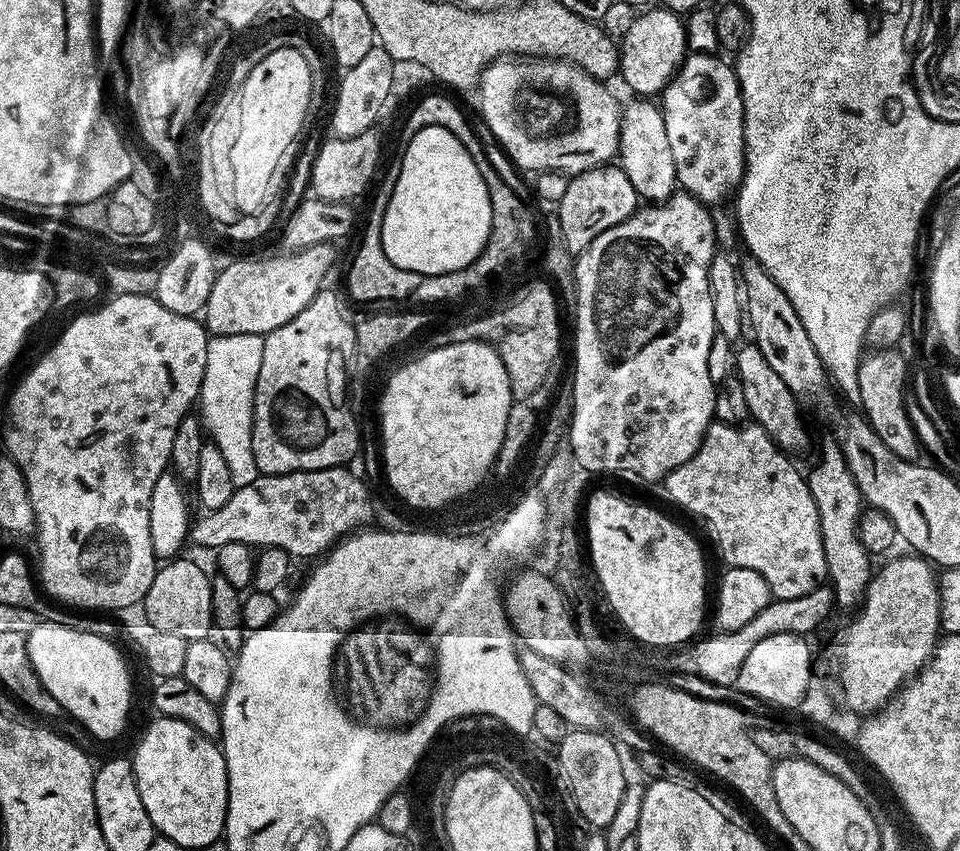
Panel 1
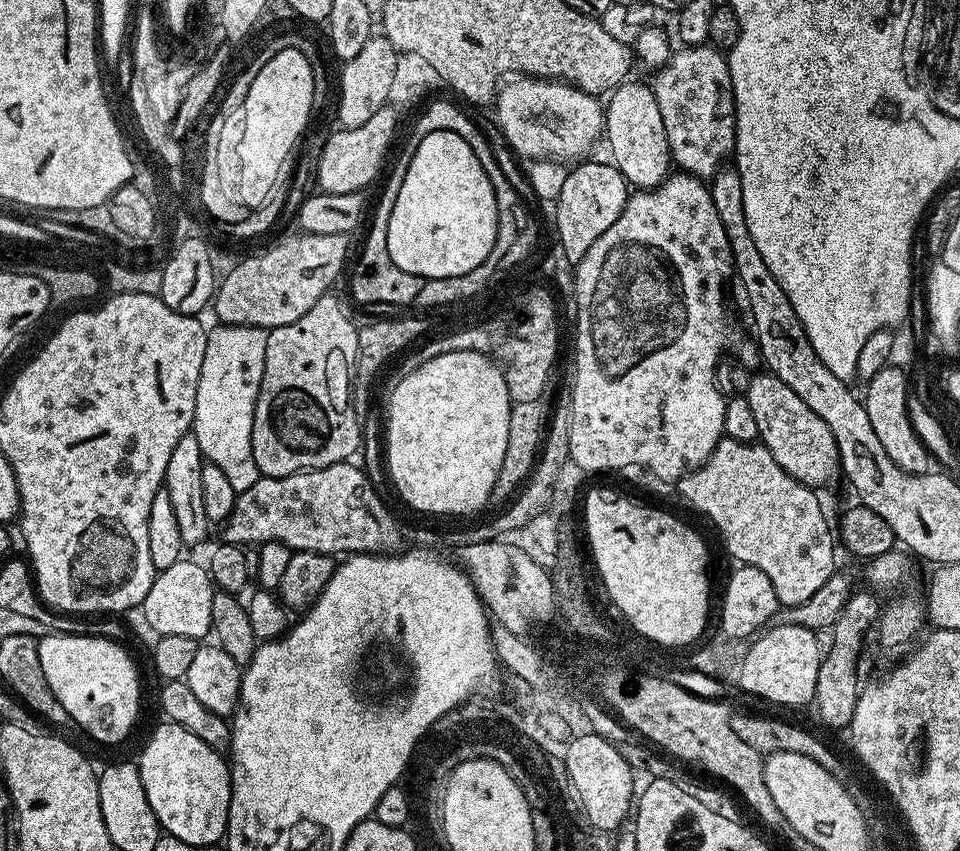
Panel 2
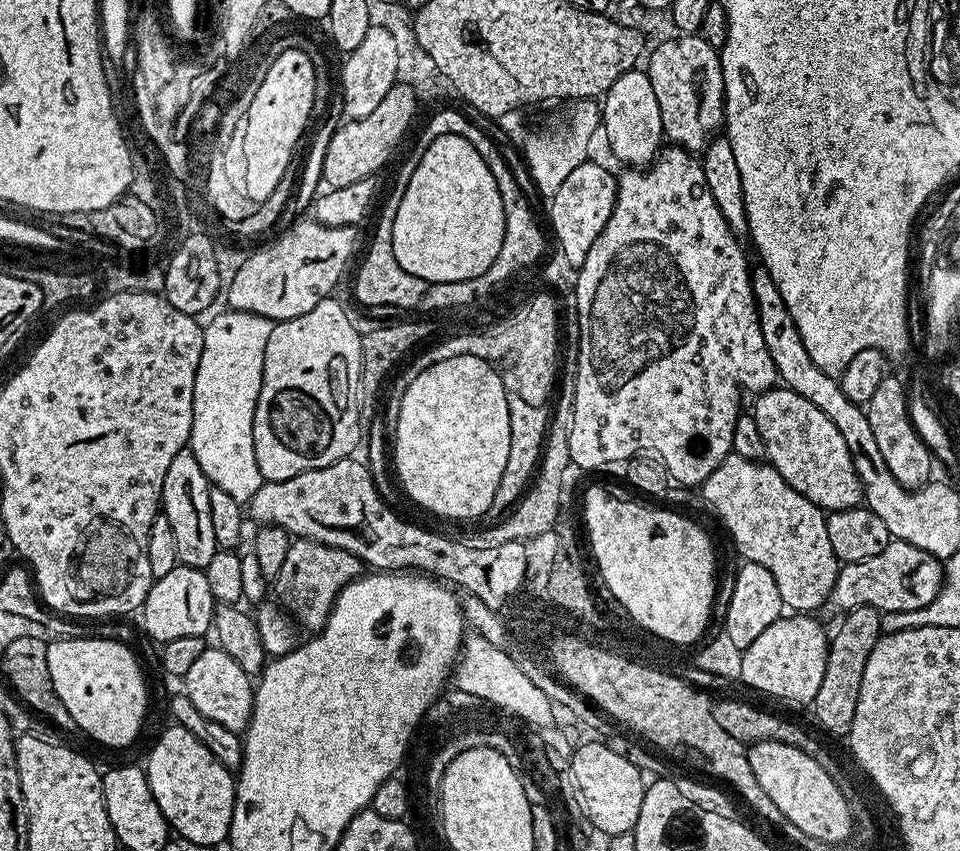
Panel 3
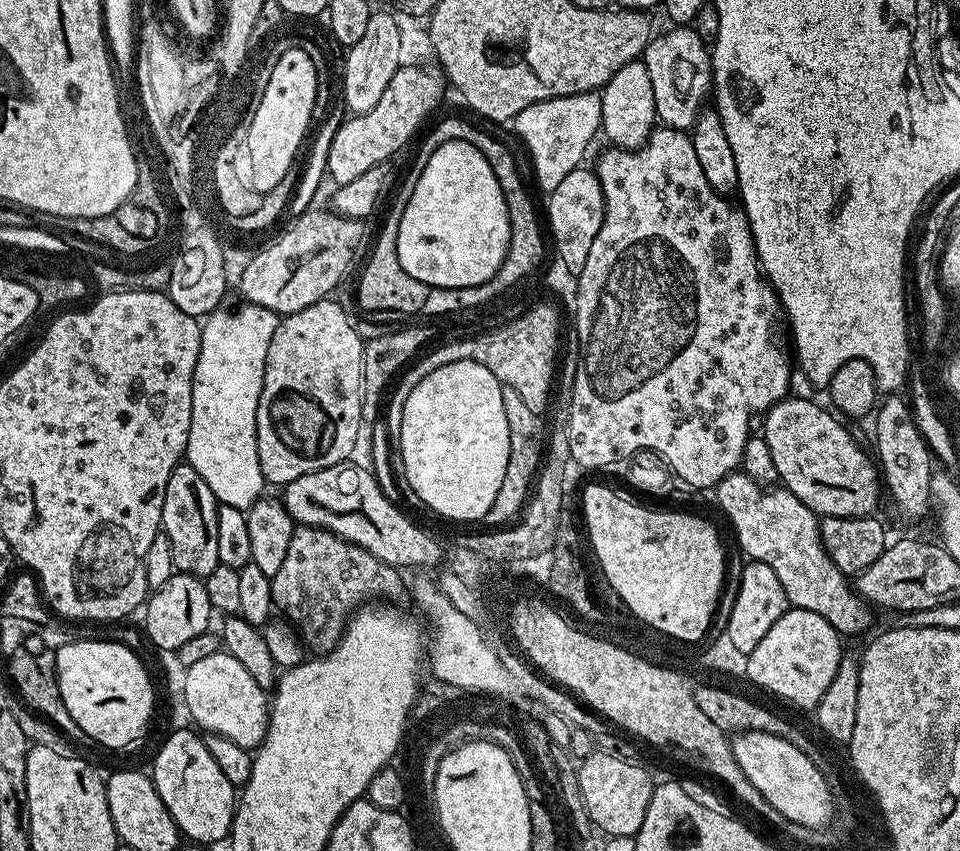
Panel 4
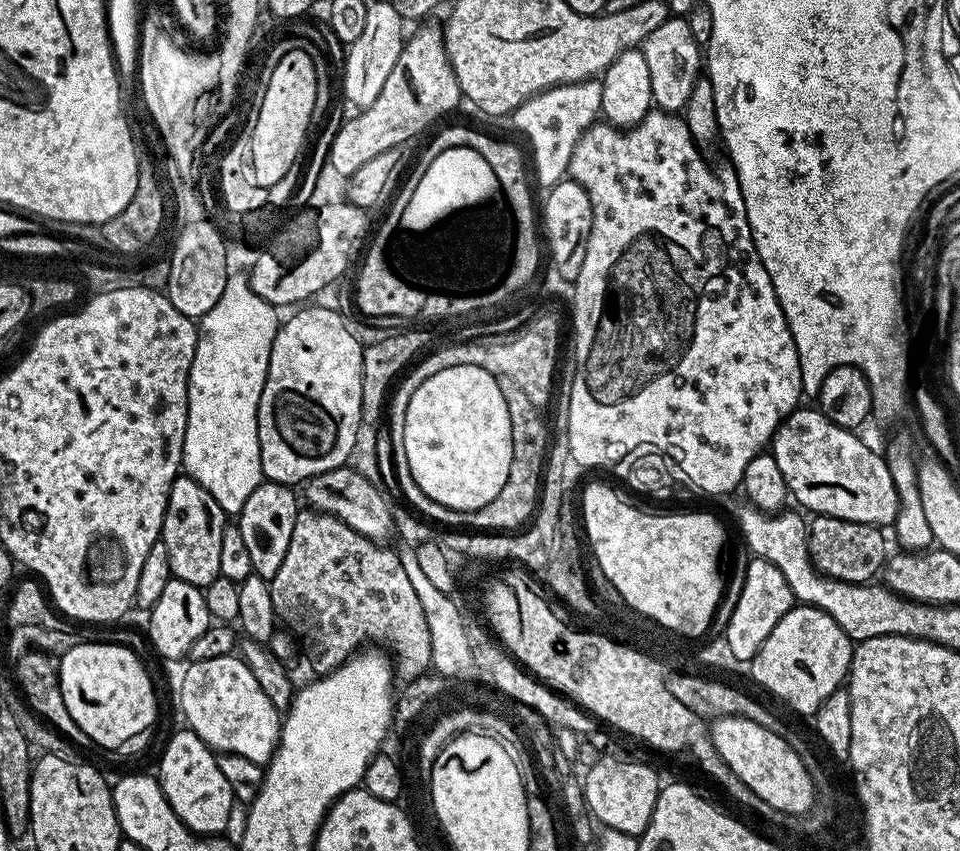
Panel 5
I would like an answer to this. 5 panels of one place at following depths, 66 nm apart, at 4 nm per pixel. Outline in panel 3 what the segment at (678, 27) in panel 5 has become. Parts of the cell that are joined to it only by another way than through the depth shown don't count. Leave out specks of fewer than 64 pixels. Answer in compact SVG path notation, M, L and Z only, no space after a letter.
M680 34L675 38L662 41L653 52L651 49L647 53L646 71L658 98L665 137L677 148L700 154L724 126L720 53L699 34Z

